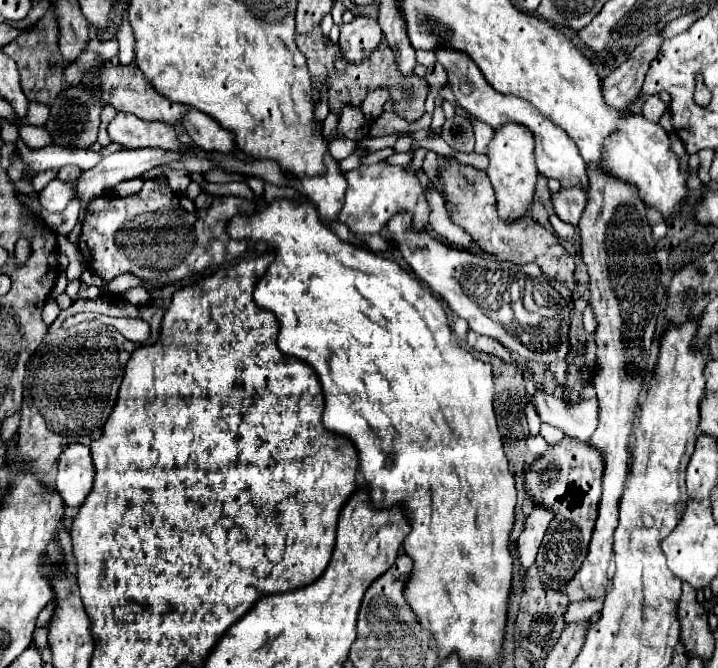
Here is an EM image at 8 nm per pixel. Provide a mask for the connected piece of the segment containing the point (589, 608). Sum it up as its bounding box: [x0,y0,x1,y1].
[564,597,604,623]

